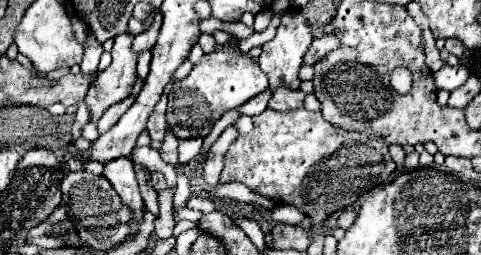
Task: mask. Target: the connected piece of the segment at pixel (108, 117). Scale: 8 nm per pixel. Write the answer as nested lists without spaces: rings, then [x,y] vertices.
[[[128,96],[128,98],[124,98],[122,102],[118,102],[118,104],[112,104],[104,114],[102,114],[102,118],[100,118],[100,122],[96,122],[96,128],[98,128],[98,134],[104,134],[104,132],[108,132],[118,120],[120,120],[120,116],[132,106],[132,102],[134,102],[134,98],[132,96]]]

